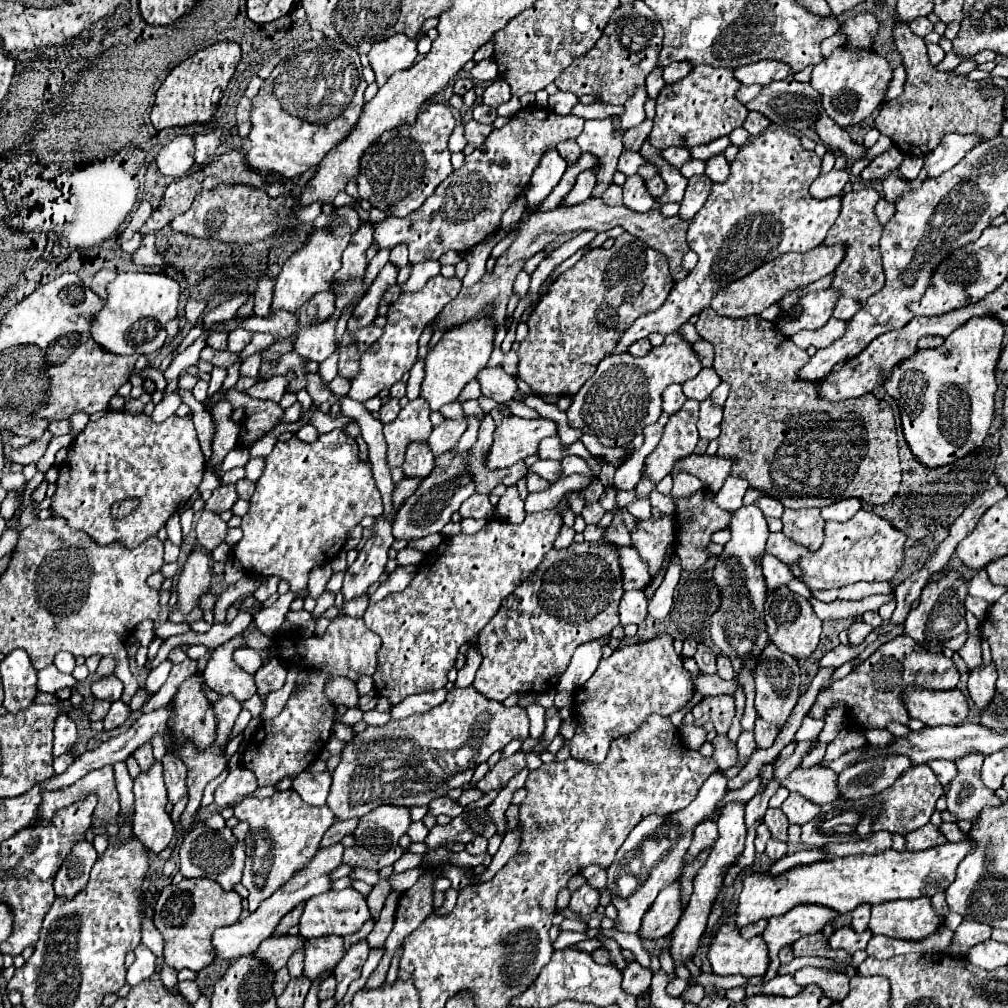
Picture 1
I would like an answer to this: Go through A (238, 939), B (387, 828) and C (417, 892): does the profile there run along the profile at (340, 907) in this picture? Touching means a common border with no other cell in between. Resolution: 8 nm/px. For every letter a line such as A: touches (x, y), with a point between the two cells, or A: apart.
A: touches (316, 895)
B: apart
C: apart

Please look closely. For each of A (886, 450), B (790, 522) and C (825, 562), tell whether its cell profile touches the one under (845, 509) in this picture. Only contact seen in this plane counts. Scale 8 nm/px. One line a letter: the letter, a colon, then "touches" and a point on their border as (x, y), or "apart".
A: touches (841, 500)
B: touches (821, 516)
C: touches (845, 520)

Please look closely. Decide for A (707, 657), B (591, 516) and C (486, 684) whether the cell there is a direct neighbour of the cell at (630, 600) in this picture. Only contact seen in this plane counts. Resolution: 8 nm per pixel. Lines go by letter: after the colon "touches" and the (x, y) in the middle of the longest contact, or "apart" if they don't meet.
A: apart
B: apart
C: touches (618, 609)

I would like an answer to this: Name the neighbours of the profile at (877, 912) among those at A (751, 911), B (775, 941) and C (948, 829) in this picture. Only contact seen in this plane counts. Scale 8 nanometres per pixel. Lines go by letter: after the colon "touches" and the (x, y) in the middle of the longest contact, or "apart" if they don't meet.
A: touches (902, 899)
B: apart
C: apart

